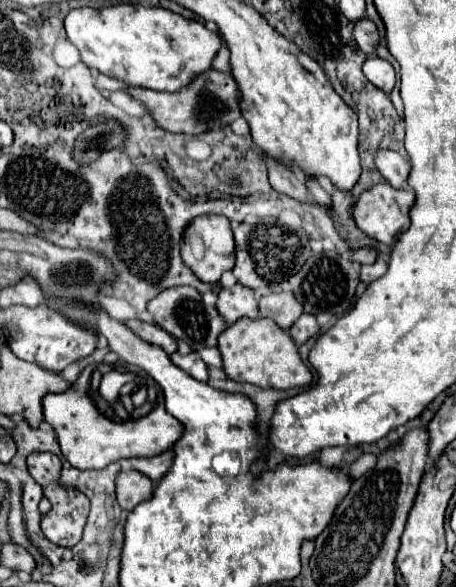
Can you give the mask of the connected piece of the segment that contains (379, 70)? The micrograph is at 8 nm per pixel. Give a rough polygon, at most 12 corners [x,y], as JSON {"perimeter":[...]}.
{"perimeter":[[379,56],[367,58],[363,74],[387,94],[395,86],[395,70]]}

